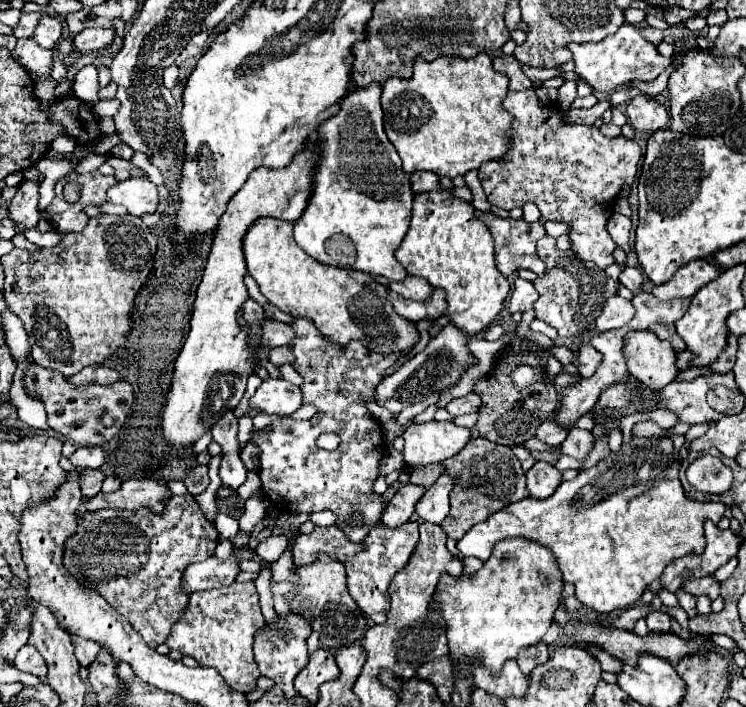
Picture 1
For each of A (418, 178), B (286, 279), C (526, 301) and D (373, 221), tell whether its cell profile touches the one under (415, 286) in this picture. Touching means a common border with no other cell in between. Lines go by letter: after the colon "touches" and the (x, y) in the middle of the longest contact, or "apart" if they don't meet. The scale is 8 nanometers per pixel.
A: apart
B: touches (382, 283)
C: apart
D: touches (392, 279)

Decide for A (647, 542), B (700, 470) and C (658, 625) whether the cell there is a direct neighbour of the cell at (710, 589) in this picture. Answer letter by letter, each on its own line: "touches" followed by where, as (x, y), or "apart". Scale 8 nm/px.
A: apart
B: apart
C: apart

